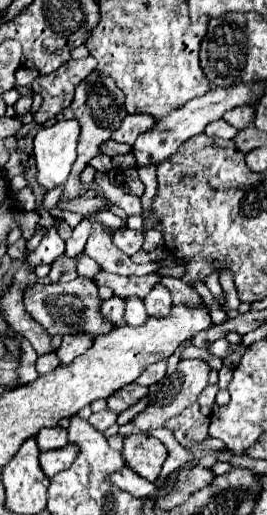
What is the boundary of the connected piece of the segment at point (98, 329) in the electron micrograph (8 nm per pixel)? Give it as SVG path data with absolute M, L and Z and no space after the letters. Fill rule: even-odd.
M76 277L74 281L68 281L68 283L50 283L50 285L34 283L34 285L28 285L26 293L24 293L26 311L50 335L90 333L92 337L96 337L96 335L108 333L110 329L114 329L114 325L106 325L104 317L100 315L100 303L102 303L102 299L98 295L98 287L88 277Z

